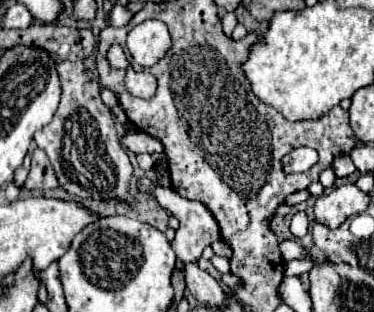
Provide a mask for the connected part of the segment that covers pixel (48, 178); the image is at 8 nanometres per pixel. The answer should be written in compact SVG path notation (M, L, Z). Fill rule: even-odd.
M36 149L32 153L32 169L28 173L28 179L24 183L24 189L28 191L46 191L46 189L56 189L58 181L52 173L52 165L46 157L44 151Z

